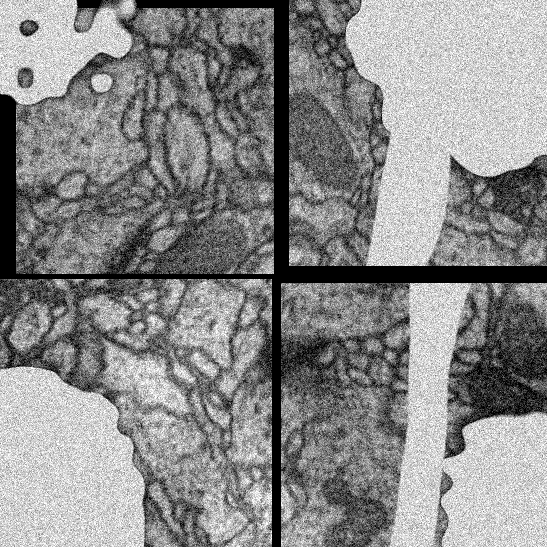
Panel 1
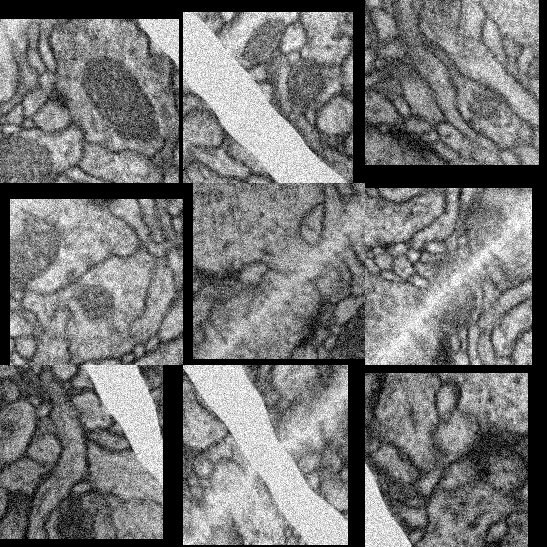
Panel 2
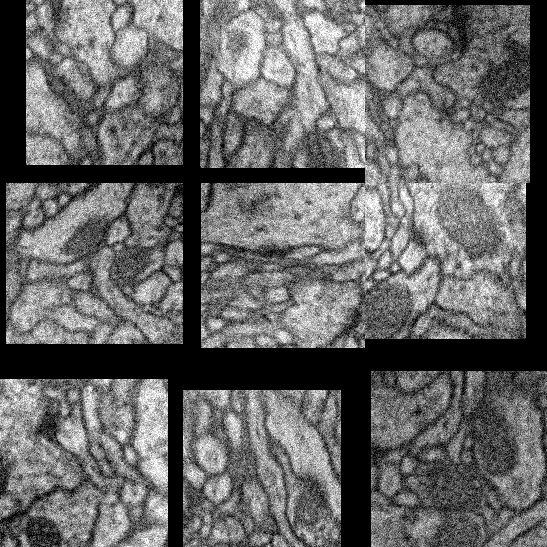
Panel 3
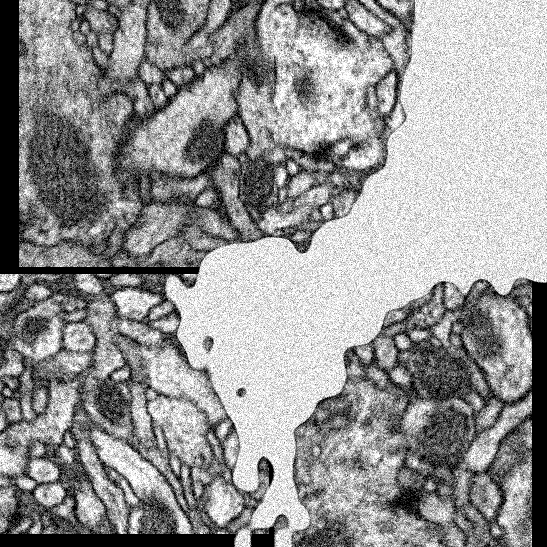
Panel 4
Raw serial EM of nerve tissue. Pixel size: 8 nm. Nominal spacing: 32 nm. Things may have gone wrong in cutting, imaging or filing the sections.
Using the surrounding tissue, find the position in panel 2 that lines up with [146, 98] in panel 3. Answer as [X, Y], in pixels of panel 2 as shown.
[489, 479]

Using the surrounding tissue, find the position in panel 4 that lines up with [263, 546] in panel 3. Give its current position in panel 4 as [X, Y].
[334, 8]

